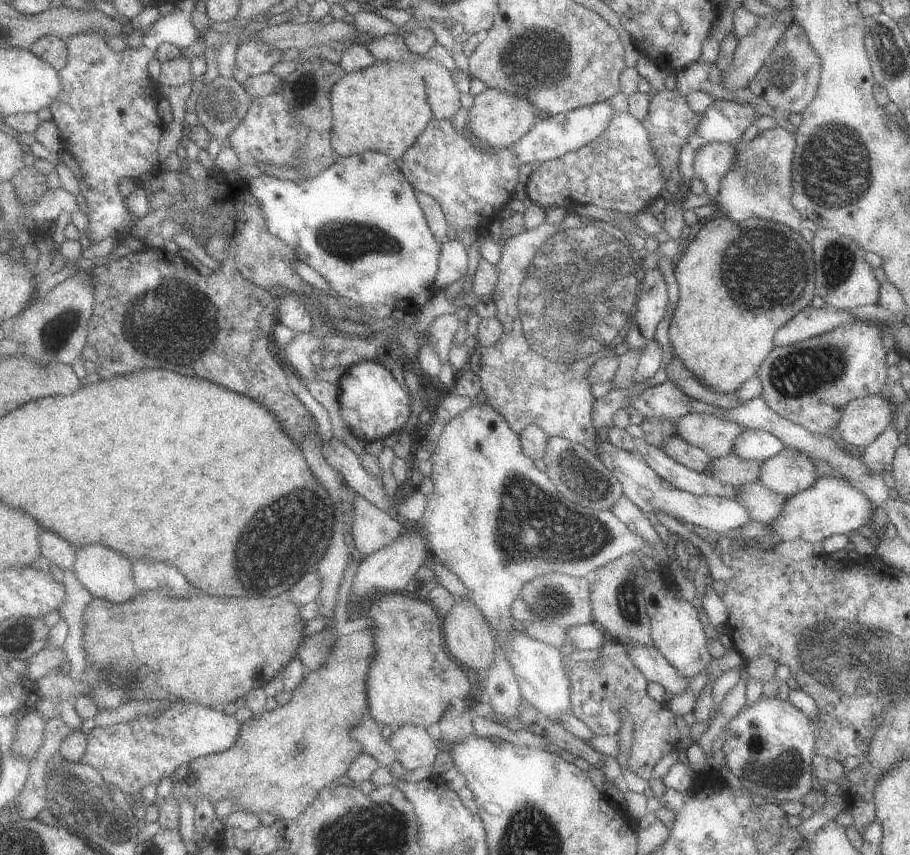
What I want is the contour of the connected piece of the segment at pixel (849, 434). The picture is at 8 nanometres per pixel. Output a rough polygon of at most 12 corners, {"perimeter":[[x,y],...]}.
{"perimeter":[[875,394],[844,406],[840,440],[860,451],[891,423]]}

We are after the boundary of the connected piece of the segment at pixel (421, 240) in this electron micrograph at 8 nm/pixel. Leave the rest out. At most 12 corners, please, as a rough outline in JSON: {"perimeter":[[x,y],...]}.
{"perimeter":[[378,151],[247,182],[339,296],[410,317],[443,242]]}

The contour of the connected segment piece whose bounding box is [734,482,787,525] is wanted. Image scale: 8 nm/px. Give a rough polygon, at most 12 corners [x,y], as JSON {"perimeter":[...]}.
{"perimeter":[[760,483],[741,485],[734,500],[751,521],[779,518],[787,496]]}

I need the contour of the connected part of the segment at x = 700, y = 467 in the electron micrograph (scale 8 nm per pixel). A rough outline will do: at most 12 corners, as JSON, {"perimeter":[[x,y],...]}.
{"perimeter":[[671,436],[660,450],[688,470],[702,473],[711,454]]}

